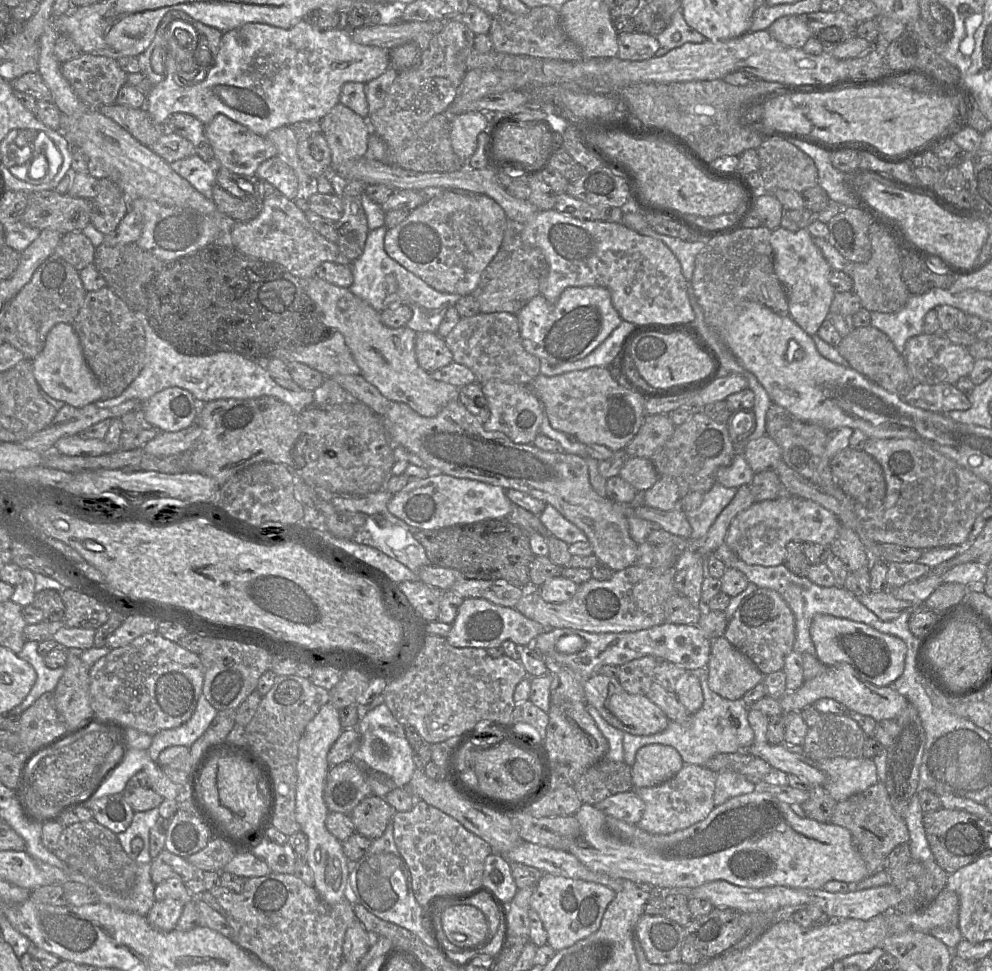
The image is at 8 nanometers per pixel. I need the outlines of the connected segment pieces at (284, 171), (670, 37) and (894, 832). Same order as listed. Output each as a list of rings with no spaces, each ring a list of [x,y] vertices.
[[[278,156],[262,162],[254,175],[272,184],[277,192],[290,200],[300,195],[299,183],[293,169]]]
[[[681,9],[673,14],[670,24],[656,38],[660,44],[656,57],[662,57],[687,42],[702,43],[708,40],[687,24]]]
[[[878,782],[863,792],[837,802],[830,823],[851,832],[853,844],[865,862],[868,876],[884,870],[890,852],[896,846],[908,843],[910,839],[905,820],[893,809],[883,782]]]

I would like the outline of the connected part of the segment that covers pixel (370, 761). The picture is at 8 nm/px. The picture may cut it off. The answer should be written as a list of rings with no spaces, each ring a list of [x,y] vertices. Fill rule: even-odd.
[[[385,703],[372,710],[358,722],[357,728],[361,734],[361,745],[352,756],[354,762],[364,762],[373,770],[388,776],[395,788],[407,787],[416,769],[413,761],[413,747],[406,738],[404,726],[393,716]]]

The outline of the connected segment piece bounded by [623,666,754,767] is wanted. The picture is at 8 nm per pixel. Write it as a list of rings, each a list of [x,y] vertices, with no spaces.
[[[708,666],[694,672],[701,683],[704,701],[702,707],[690,719],[689,724],[680,725],[669,721],[665,730],[652,735],[624,733],[624,762],[633,765],[637,751],[646,745],[662,744],[675,748],[685,764],[704,766],[713,756],[722,753],[746,752],[754,744],[754,732],[749,724],[749,707],[741,699],[731,701],[714,693],[708,685]]]

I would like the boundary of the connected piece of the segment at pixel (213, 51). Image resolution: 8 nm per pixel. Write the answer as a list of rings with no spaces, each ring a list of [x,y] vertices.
[[[190,16],[186,20],[190,22],[198,33],[198,45],[193,53],[196,63],[203,69],[209,70],[215,63],[223,32],[202,24]]]

